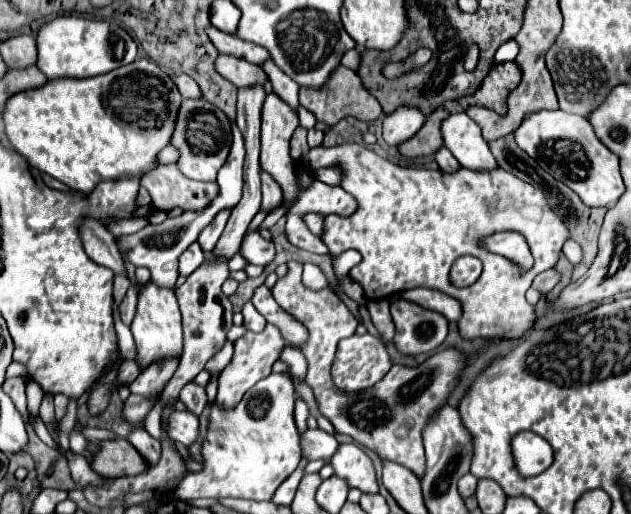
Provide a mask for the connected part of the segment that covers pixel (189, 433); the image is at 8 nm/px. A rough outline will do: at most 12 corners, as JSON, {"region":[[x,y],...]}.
{"region":[[174,412],[166,434],[184,446],[198,438],[198,416]]}

